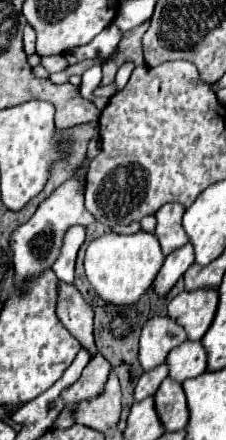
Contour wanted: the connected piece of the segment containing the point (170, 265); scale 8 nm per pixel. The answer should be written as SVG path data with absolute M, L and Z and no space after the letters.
M182 246L182 250L176 250L172 254L166 256L160 272L156 274L154 282L152 282L152 290L164 298L174 284L178 282L178 278L184 276L184 272L194 264L194 250L190 250L190 246Z

